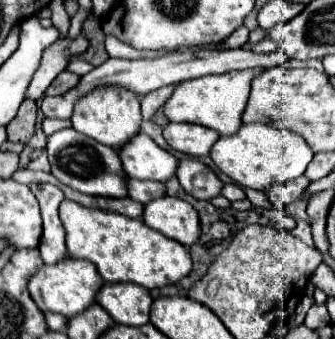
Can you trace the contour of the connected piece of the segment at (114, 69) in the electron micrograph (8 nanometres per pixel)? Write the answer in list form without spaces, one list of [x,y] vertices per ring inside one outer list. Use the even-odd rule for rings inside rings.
[[[228,49],[228,51],[198,51],[198,53],[192,53],[192,51],[176,51],[176,53],[170,53],[170,55],[164,55],[164,57],[156,57],[156,59],[138,59],[138,61],[130,61],[130,59],[108,59],[106,63],[102,63],[100,67],[92,69],[88,75],[84,75],[80,79],[80,83],[70,89],[70,93],[64,93],[62,97],[44,97],[40,101],[40,109],[46,117],[52,117],[52,119],[70,119],[70,113],[74,109],[74,101],[86,93],[90,93],[92,89],[96,89],[98,85],[122,85],[126,89],[132,89],[134,93],[150,93],[154,89],[160,89],[160,87],[166,87],[166,85],[176,85],[180,81],[186,81],[186,79],[194,79],[194,77],[204,77],[204,75],[212,75],[212,73],[226,73],[226,71],[244,71],[244,69],[254,69],[254,67],[260,67],[260,69],[268,69],[268,67],[276,67],[276,65],[284,65],[288,63],[290,57],[278,49],[274,53],[266,53],[266,55],[260,55],[260,53],[252,53],[252,51],[246,51],[246,49]]]

